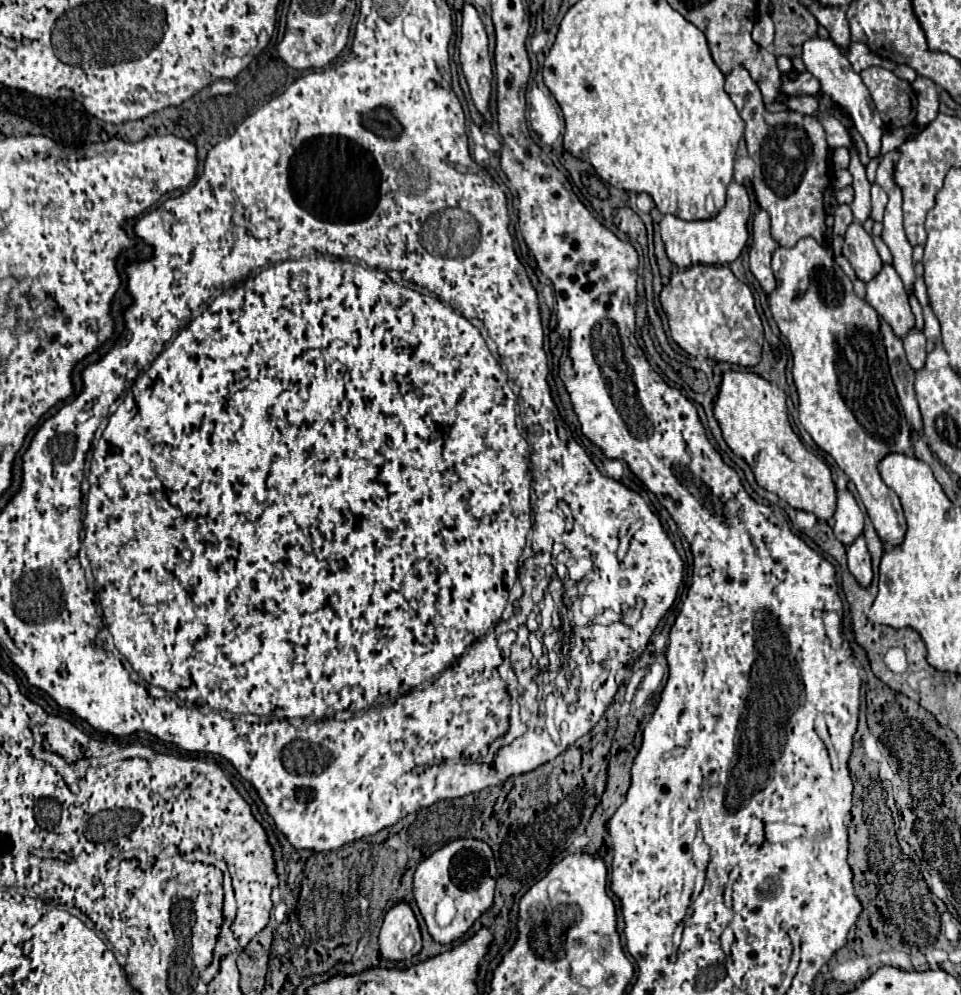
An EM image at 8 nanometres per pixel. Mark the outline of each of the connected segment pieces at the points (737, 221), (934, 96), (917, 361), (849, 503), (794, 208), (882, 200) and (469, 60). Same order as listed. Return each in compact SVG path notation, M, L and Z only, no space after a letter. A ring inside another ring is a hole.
M730 182L728 198L724 208L710 220L682 220L678 216L666 214L660 222L662 240L666 244L668 258L678 268L688 268L692 264L730 264L734 262L748 240L748 218L750 218L750 198L744 184Z
M918 76L914 82L912 82L912 88L918 96L918 114L916 114L916 124L930 124L936 114L938 114L938 90L936 90L936 84L930 80L930 78L924 78L924 76Z
M916 328L904 338L904 350L912 370L922 370L926 364L926 338Z
M838 490L838 508L834 512L834 536L844 544L852 544L856 536L862 534L864 514L858 508L854 496L848 490Z
M734 68L726 76L726 94L736 104L746 128L744 140L750 158L756 162L752 186L762 210L770 214L772 238L780 246L794 246L800 238L812 236L820 246L830 248L826 236L826 210L824 192L830 188L826 132L822 124L800 112L770 114L764 110L764 102L756 82L748 76L746 68Z
M872 184L872 214L870 216L874 220L883 220L886 202L888 202L886 192L878 184Z
M472 4L462 8L462 38L460 38L460 66L466 76L472 100L478 112L490 120L488 100L490 100L490 82L494 78L493 65L488 52L488 38L484 24Z

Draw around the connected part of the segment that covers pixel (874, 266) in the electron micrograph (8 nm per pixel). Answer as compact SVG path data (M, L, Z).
M854 222L848 226L844 234L844 256L856 270L858 280L870 282L882 270L882 258L878 256L872 236L862 228L862 224Z

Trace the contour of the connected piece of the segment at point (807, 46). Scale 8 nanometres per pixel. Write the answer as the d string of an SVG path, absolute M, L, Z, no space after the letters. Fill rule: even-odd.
M810 38L804 42L804 54L802 60L806 64L806 70L816 76L822 84L822 92L828 94L836 104L840 104L852 118L856 130L860 132L860 136L866 142L868 148L868 156L870 158L878 158L880 156L880 138L884 134L884 122L880 120L880 114L876 112L876 106L872 104L870 92L868 88L864 88L864 82L860 80L860 74L856 74L848 62L848 58L840 52L840 48L830 40L830 38Z

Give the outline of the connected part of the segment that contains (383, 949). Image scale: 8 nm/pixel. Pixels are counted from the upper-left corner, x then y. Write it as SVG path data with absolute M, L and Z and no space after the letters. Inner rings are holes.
M400 900L400 902L396 902L396 906L392 906L386 912L382 928L380 928L378 944L380 944L380 954L386 960L396 960L396 962L412 958L420 952L422 934L420 934L420 926L418 926L418 920L416 920L410 904ZM408 936L412 936L412 946L408 952L404 952L402 942Z

